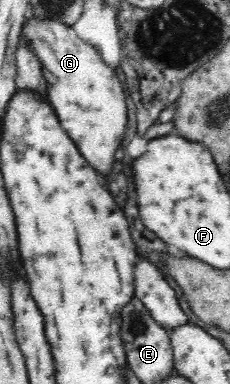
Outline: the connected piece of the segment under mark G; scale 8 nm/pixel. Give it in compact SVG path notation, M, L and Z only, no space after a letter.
M26 19L20 36L30 44L30 48L41 61L41 71L47 85L45 96L58 116L61 127L73 140L83 158L99 172L104 180L115 162L119 162L120 142L125 136L128 123L127 104L121 82L112 72L112 68L103 62L96 48L79 39L72 26L49 19Z

